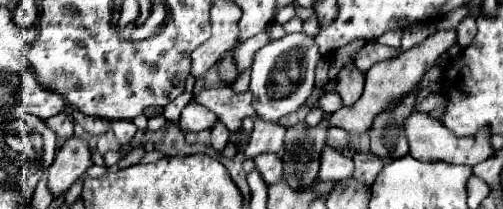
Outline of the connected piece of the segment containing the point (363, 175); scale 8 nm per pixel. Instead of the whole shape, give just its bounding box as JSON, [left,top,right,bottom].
[352,151,384,185]

